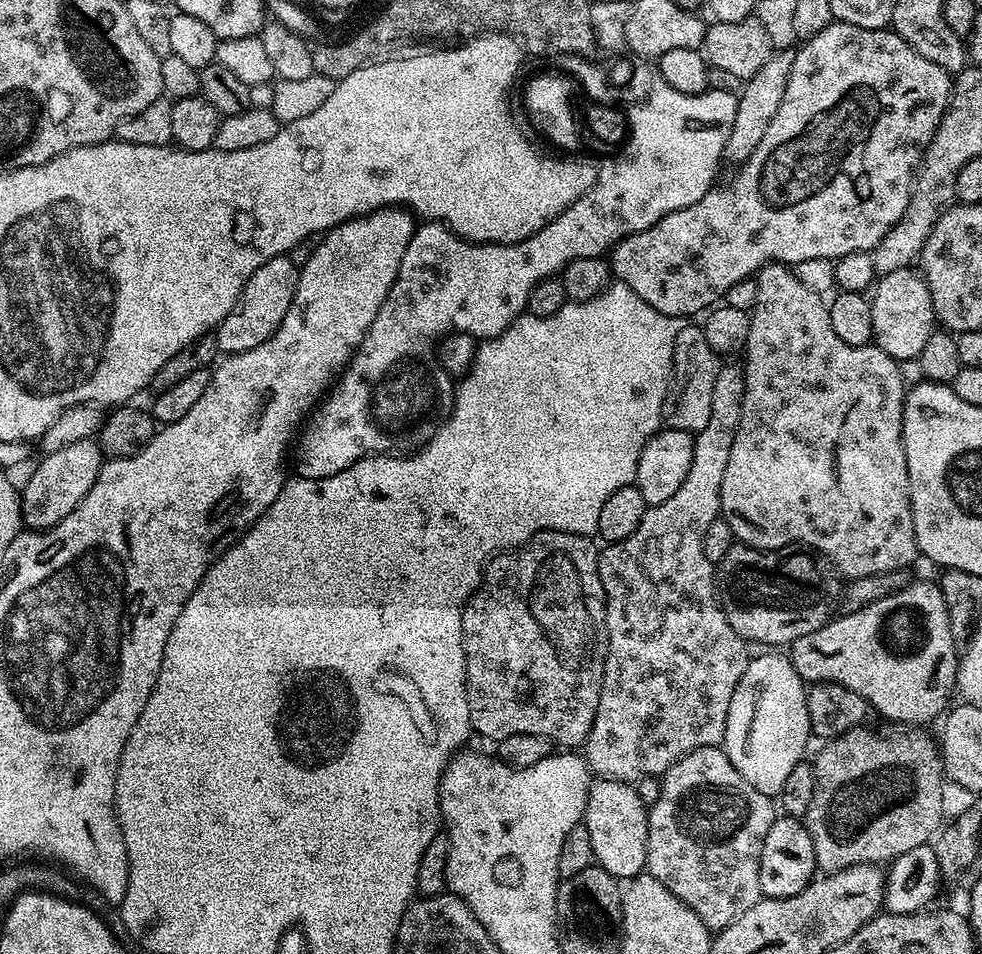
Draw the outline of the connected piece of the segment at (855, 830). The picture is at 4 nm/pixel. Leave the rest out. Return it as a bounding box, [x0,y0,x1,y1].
[802,726,946,874]

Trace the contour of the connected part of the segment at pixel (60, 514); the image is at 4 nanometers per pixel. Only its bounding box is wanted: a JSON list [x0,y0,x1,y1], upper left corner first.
[20,439,102,530]

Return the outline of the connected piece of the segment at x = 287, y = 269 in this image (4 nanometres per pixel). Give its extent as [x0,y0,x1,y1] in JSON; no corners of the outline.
[214,255,300,353]

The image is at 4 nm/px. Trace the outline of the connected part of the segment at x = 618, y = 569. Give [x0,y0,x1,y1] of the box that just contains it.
[582,363,750,782]

